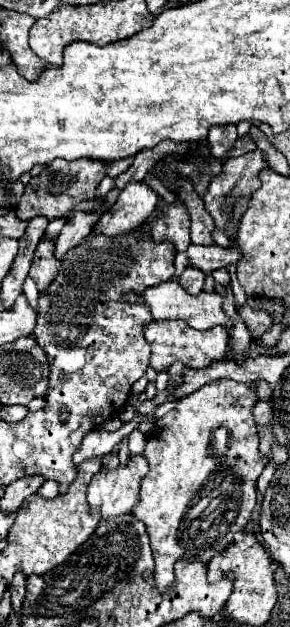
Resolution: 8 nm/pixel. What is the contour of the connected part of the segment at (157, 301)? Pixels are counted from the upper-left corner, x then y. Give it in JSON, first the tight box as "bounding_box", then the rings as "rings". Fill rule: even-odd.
{"bounding_box":[123,279,231,329],"rings":[[[175,279],[165,281],[163,285],[149,287],[141,295],[139,293],[125,293],[123,301],[129,303],[129,305],[133,305],[133,303],[145,303],[149,307],[153,319],[181,319],[187,325],[191,325],[193,329],[211,329],[215,325],[231,327],[231,321],[225,317],[225,313],[221,309],[223,297],[219,293],[205,293],[205,291],[201,291],[199,295],[189,295],[189,293],[185,293],[185,289]]]}

